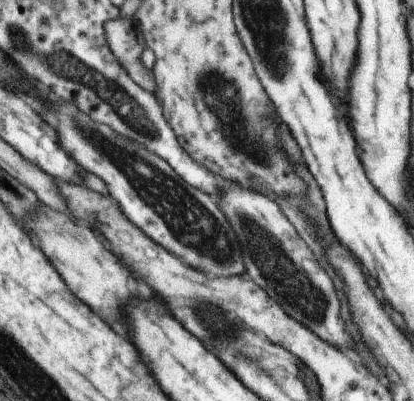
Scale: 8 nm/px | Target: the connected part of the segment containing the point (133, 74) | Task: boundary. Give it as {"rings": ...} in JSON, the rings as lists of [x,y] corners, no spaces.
{"rings":[[[134,18],[109,20],[106,26],[108,48],[116,61],[124,68],[133,83],[156,97],[156,83],[152,69],[147,69],[139,60],[146,45],[142,33],[137,29]]]}

